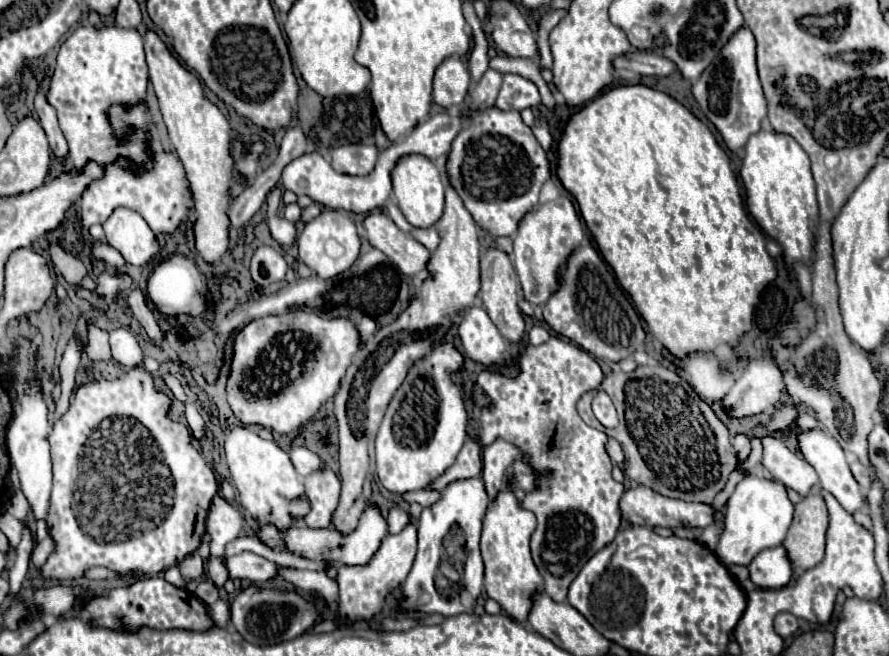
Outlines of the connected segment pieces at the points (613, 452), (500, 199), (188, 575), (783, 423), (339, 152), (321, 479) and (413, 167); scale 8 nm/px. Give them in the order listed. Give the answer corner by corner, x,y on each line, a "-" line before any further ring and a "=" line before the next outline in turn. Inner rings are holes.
609,439
607,441
607,453
613,459
613,463
617,463
617,465
623,463
623,451
621,451
621,445
619,445
617,439
=
489,107
459,131
445,163
445,175
459,191
475,223
495,237
511,237
519,219
539,203
539,191
549,179
549,161
519,111
=
195,551
195,553
191,553
191,555
187,555
183,561
179,561
179,571
181,571
181,575
185,577
185,579
201,579
201,575
203,575
203,559
199,557
199,553
=
783,405
781,411
777,411
775,415
771,415
771,419
769,419
769,423
767,423
769,433
787,431
787,429
795,423
795,413
797,413
797,409
795,409
793,405
=
343,145
333,151
331,165
345,175
367,175
373,171
377,155
375,145
=
323,465
303,479
305,491
311,501
311,513
305,517
305,527
323,529
331,523
331,515
339,503
341,483
331,467
=
417,153
403,155
391,171
391,181
393,181
393,193
397,197
397,205
411,225
431,227
437,223
439,215
443,215
445,187
441,181
439,167
433,159
427,159
425,155
417,155

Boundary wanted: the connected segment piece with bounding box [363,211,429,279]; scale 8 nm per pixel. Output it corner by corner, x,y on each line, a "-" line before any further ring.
369,213
363,221
363,227
369,243
383,251
407,277
427,277
427,267
423,267
423,263
427,263
429,251
417,239
403,233
385,213

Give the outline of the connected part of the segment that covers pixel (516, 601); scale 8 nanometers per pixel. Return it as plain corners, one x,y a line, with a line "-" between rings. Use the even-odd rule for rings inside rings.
505,485
505,491
501,491
497,499
489,503
487,515
483,519
481,555
485,563
487,595
493,597
503,607
503,611
519,623
527,623
529,611
533,607
531,597
543,587
543,577
539,575
529,551
531,531
535,531
535,515
531,515
527,509
521,509
519,497

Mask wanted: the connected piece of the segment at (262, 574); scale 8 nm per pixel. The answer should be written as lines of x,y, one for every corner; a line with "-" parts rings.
239,553
233,557
225,557
225,567
229,579
245,579
251,583
263,583
277,575
277,565
255,555
255,553

